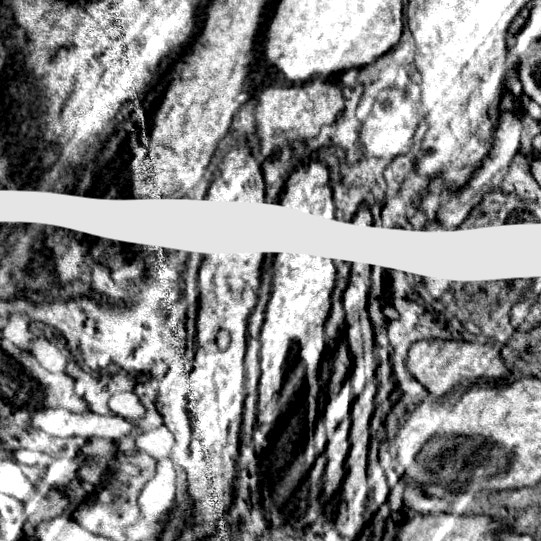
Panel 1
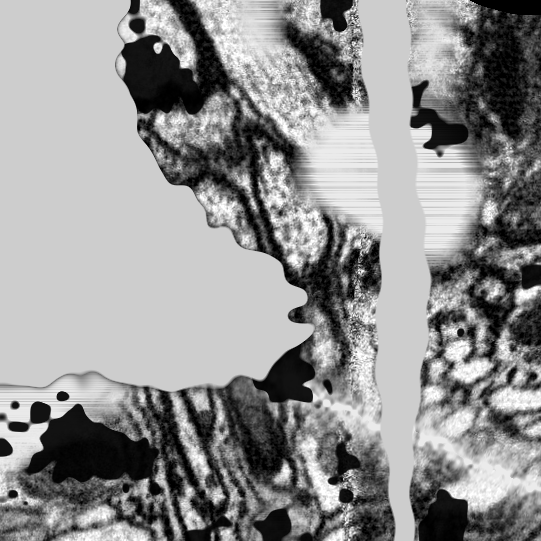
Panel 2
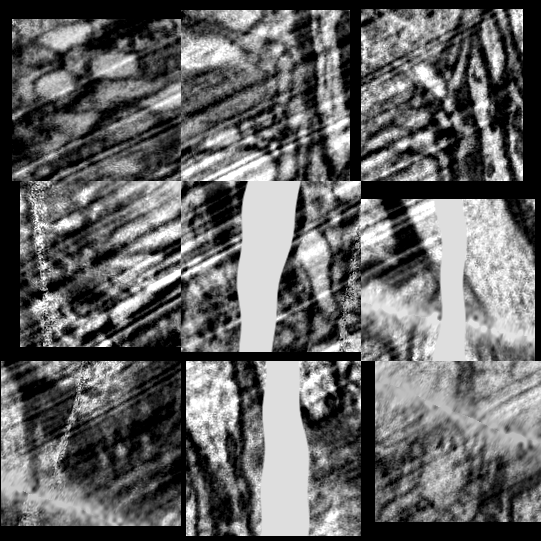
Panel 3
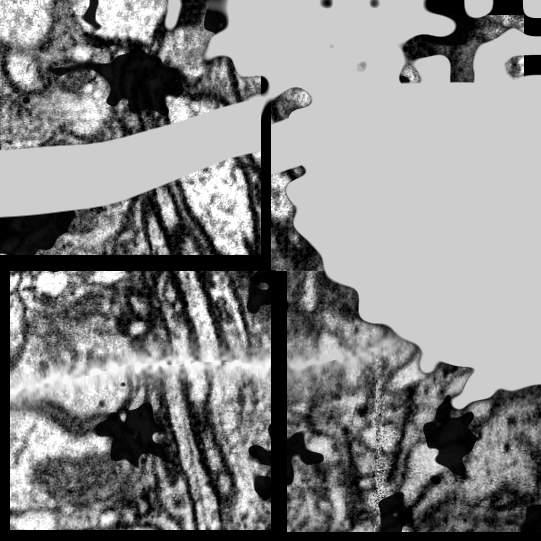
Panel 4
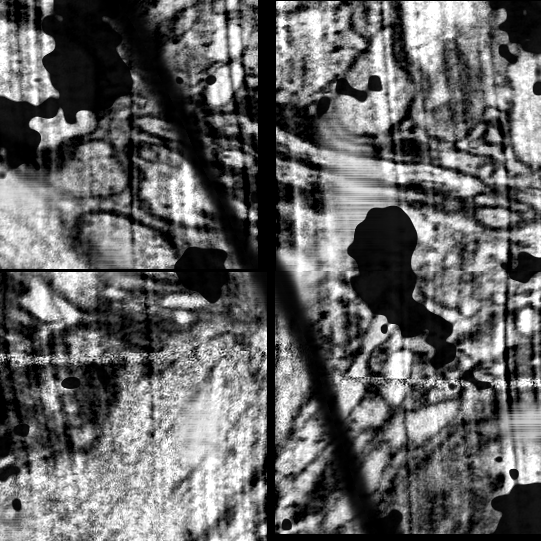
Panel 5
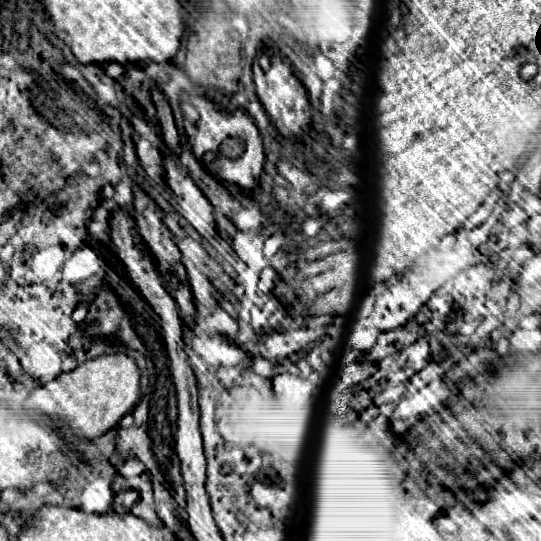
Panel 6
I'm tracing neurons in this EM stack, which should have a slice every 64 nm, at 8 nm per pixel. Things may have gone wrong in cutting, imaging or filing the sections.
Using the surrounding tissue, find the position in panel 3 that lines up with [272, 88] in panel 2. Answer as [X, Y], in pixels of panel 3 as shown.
[500, 292]

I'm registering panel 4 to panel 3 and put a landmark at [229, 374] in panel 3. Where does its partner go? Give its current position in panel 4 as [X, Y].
[249, 211]

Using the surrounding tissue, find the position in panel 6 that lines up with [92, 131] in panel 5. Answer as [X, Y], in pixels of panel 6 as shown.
[173, 71]

